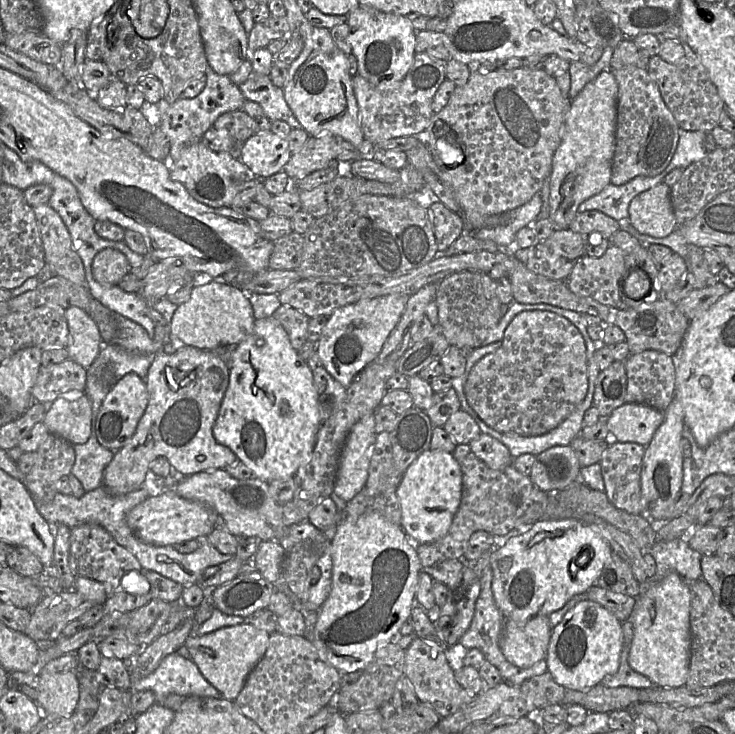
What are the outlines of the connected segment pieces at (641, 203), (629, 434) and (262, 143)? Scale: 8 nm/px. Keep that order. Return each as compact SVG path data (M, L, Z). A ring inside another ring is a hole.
M661 183L632 199L628 220L637 231L652 237L664 238L677 228L670 188Z
M626 402L607 418L610 441L631 442L646 447L664 418L664 411L648 405Z
M265 131L244 142L240 161L253 176L265 179L282 171L291 155L287 138Z

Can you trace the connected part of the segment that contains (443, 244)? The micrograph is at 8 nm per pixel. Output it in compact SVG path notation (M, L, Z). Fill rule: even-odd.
M442 202L431 204L433 231L439 253L444 252L465 231L462 213L454 212Z

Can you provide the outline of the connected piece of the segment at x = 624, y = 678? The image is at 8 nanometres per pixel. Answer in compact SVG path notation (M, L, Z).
M626 620L622 623L622 630L624 633L624 645L622 645L622 652L620 656L619 669L613 675L607 675L602 680L604 686L610 688L616 687L631 687L637 689L646 689L654 686L652 681L634 671L628 662L628 656L634 636L634 627L631 621Z

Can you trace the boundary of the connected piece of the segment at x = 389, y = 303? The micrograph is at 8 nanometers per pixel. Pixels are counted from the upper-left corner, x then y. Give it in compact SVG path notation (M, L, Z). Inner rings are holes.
M389 294L362 299L336 309L328 317L317 342L317 351L323 367L344 387L349 387L355 377L378 357L384 343L399 323L408 297L403 294Z

